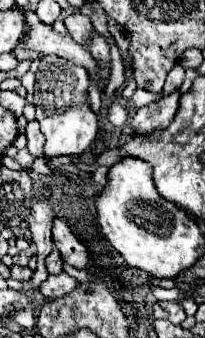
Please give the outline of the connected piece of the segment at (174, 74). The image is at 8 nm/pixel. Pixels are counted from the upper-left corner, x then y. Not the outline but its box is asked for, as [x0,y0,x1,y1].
[160,64,185,98]

